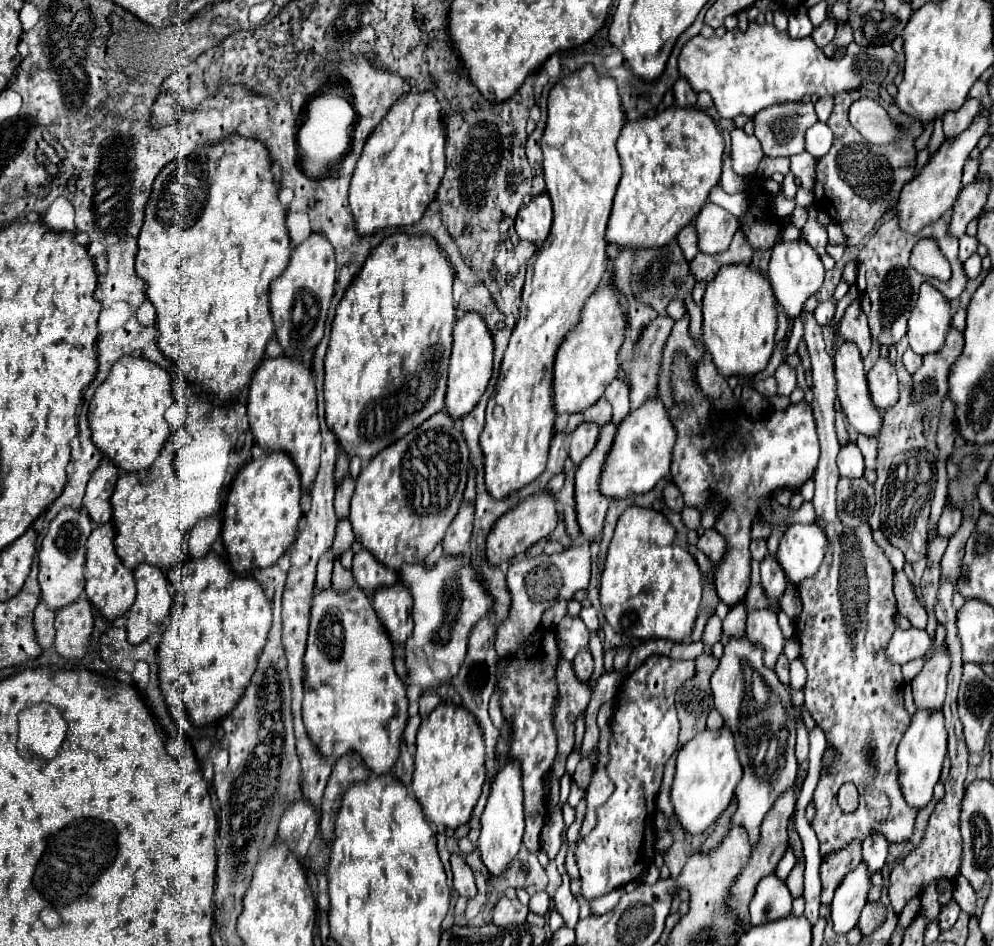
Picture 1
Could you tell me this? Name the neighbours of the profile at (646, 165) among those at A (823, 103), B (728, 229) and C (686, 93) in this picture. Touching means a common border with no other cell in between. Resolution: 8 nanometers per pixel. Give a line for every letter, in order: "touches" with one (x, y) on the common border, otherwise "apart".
A: apart
B: touches (698, 212)
C: touches (684, 107)

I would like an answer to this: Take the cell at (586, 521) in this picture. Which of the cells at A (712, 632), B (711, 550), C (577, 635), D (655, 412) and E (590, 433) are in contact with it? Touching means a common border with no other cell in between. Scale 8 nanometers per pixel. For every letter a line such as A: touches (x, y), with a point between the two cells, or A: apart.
A: apart
B: apart
C: apart
D: touches (604, 464)
E: touches (592, 450)

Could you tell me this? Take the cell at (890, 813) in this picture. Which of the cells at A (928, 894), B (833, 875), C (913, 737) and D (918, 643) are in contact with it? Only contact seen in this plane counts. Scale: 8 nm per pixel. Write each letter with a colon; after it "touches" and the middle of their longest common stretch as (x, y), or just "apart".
A: apart
B: touches (842, 847)
C: touches (897, 769)
D: touches (884, 651)

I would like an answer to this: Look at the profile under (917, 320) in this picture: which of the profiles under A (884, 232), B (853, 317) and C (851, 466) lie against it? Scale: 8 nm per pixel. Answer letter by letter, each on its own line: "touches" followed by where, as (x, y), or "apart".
A: touches (914, 305)
B: apart
C: apart

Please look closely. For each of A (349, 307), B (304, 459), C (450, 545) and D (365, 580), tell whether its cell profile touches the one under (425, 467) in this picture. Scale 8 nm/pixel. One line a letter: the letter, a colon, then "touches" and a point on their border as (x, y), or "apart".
A: touches (404, 435)
B: apart
C: touches (452, 520)
D: touches (379, 562)

